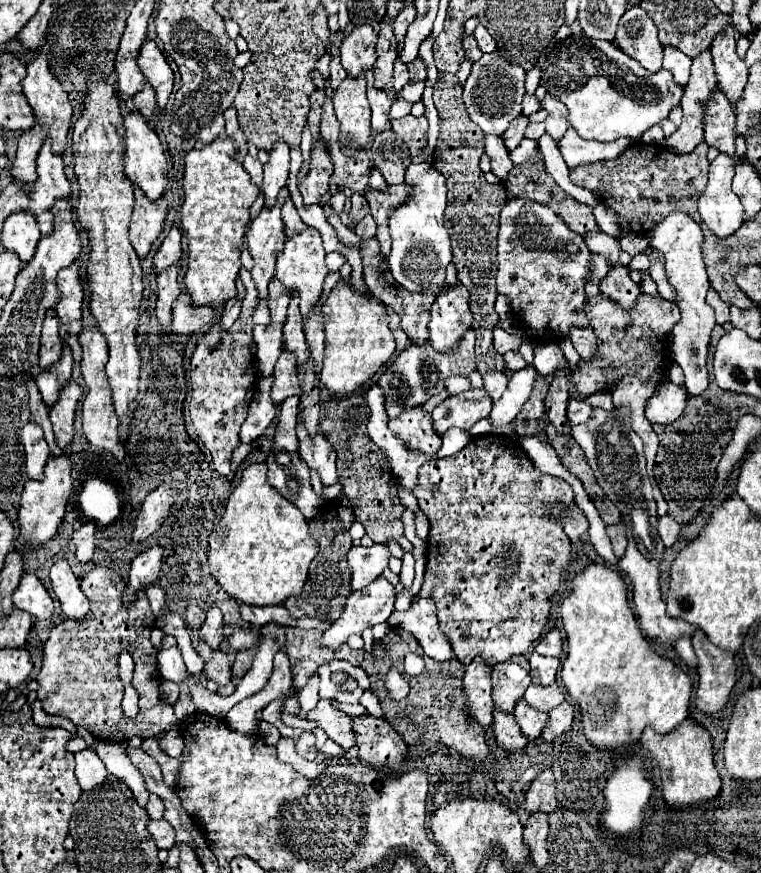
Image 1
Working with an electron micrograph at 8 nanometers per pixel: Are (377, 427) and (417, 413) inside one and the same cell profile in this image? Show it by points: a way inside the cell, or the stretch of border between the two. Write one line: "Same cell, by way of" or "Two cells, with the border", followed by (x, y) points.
Two cells, with the border (390, 419), (388, 427), (397, 435), (397, 438), (401, 439), (401, 442), (405, 443), (405, 446), (423, 454), (432, 455)

